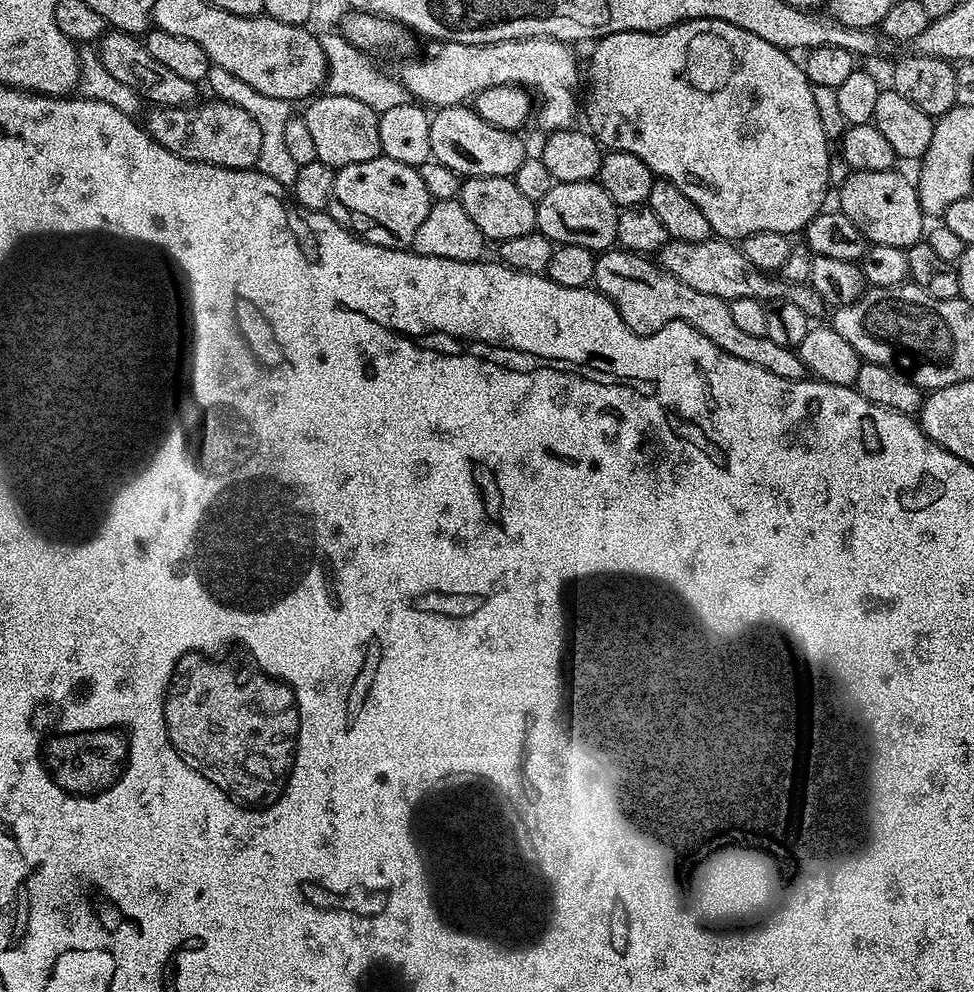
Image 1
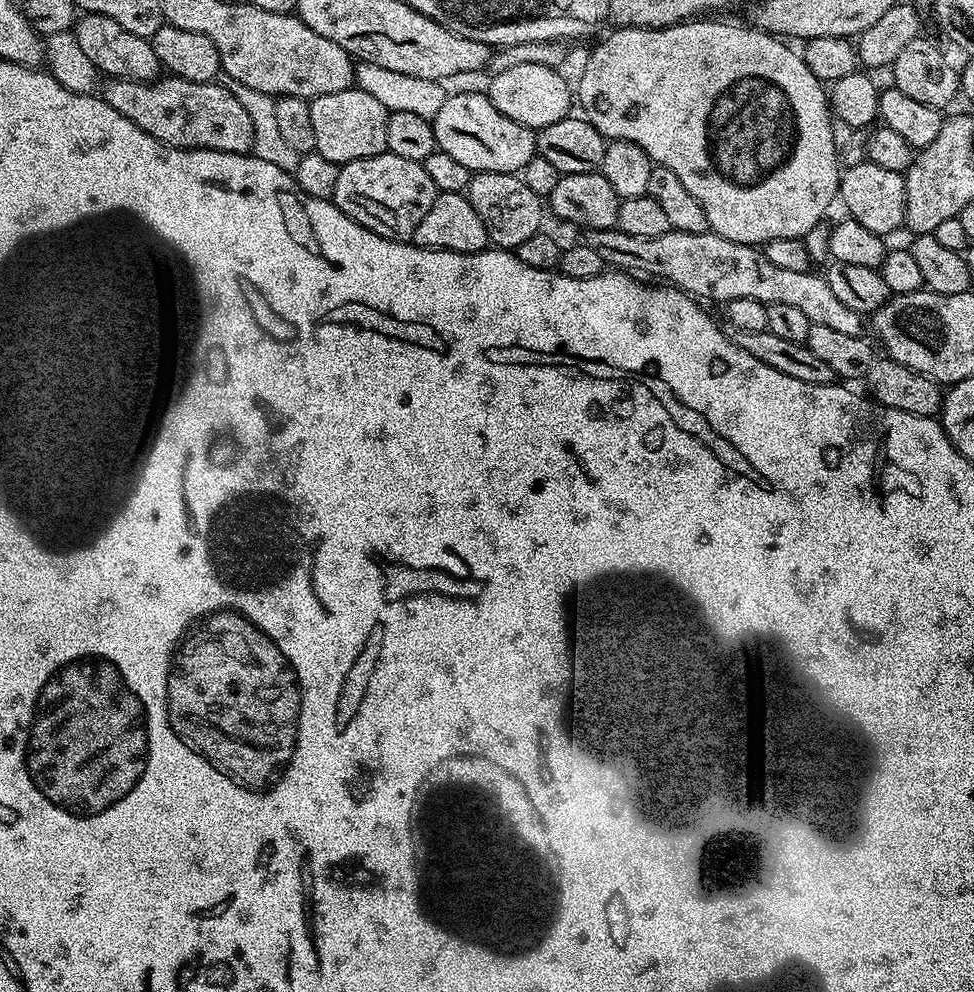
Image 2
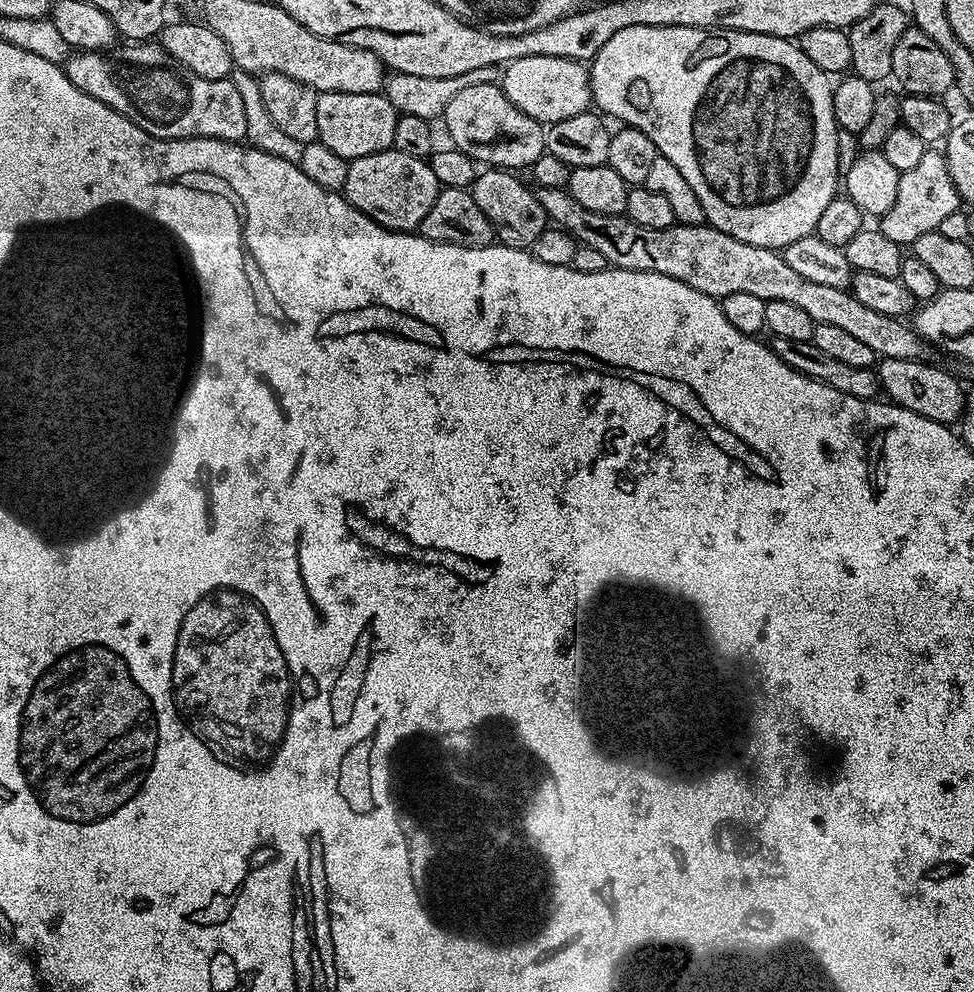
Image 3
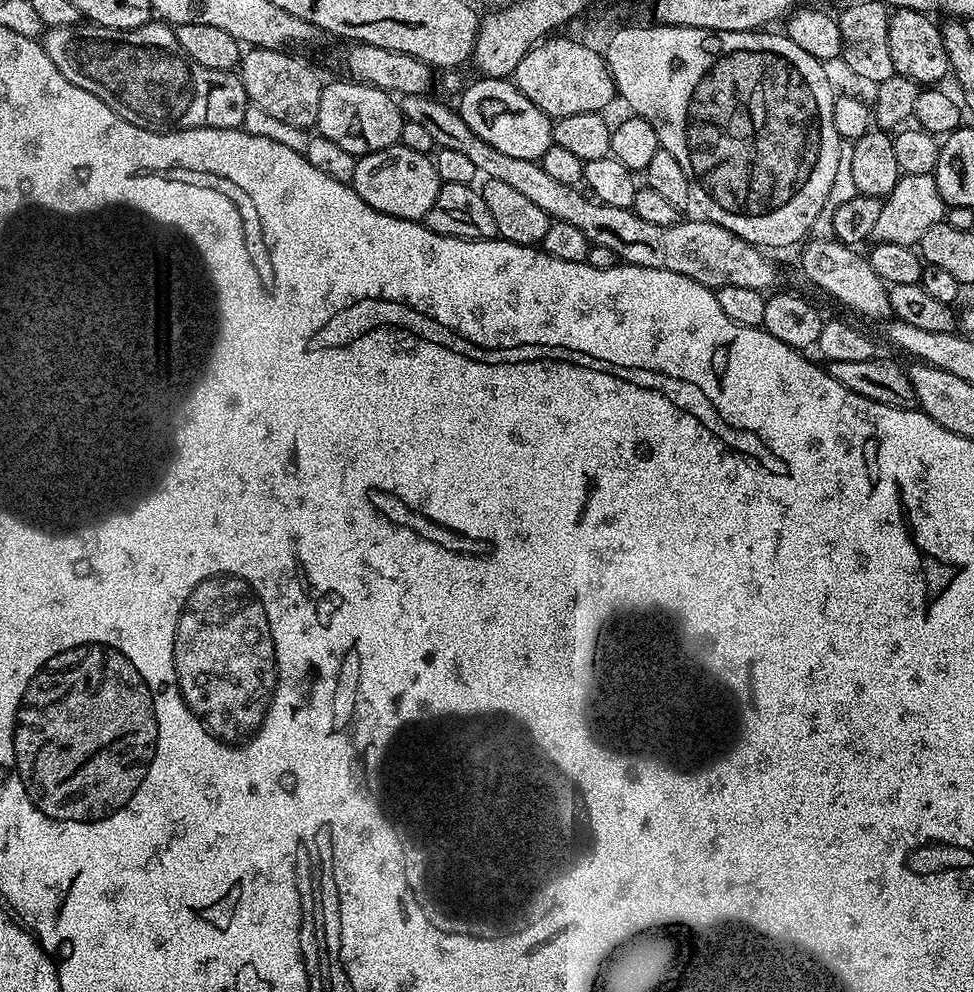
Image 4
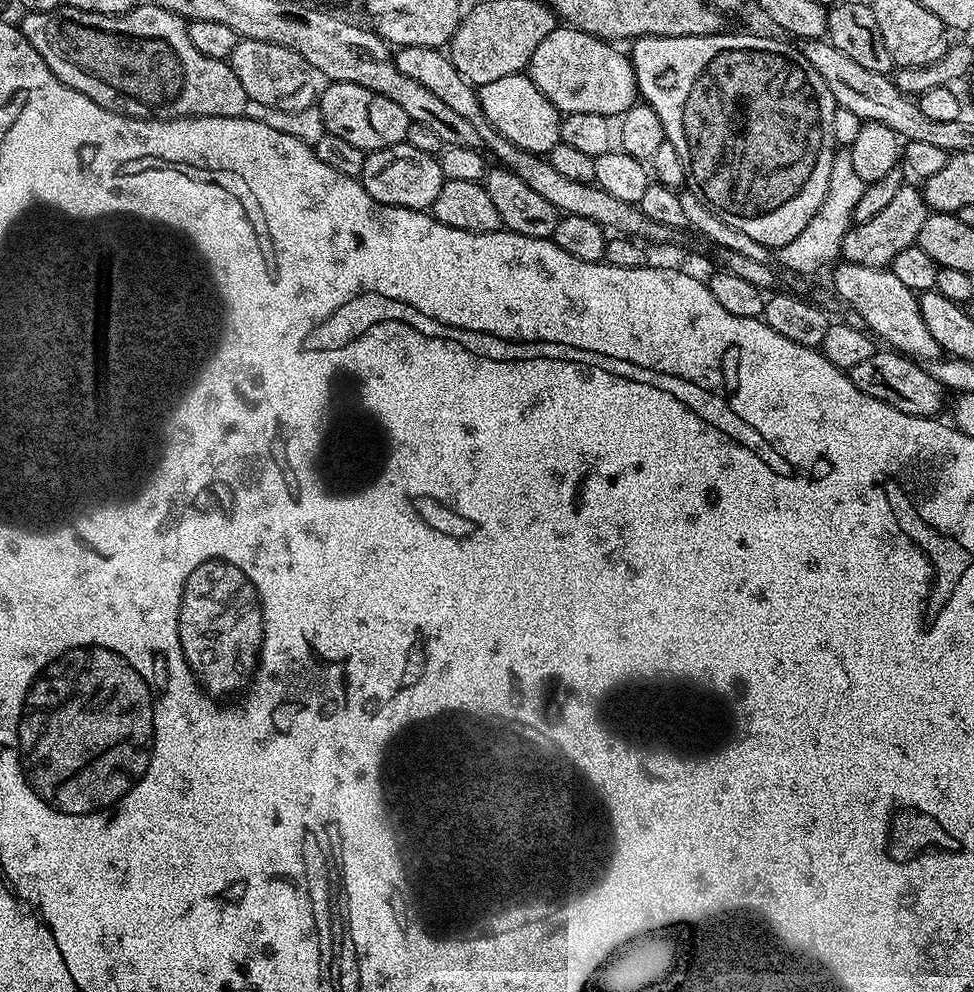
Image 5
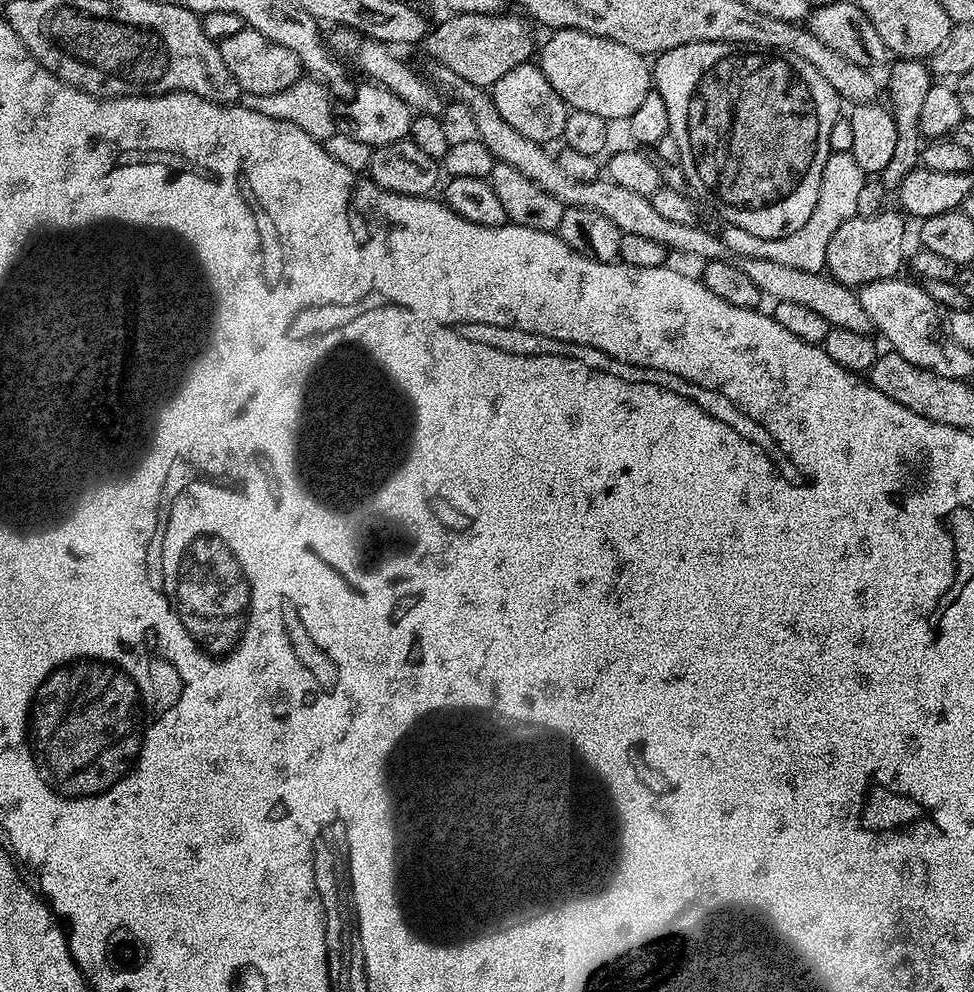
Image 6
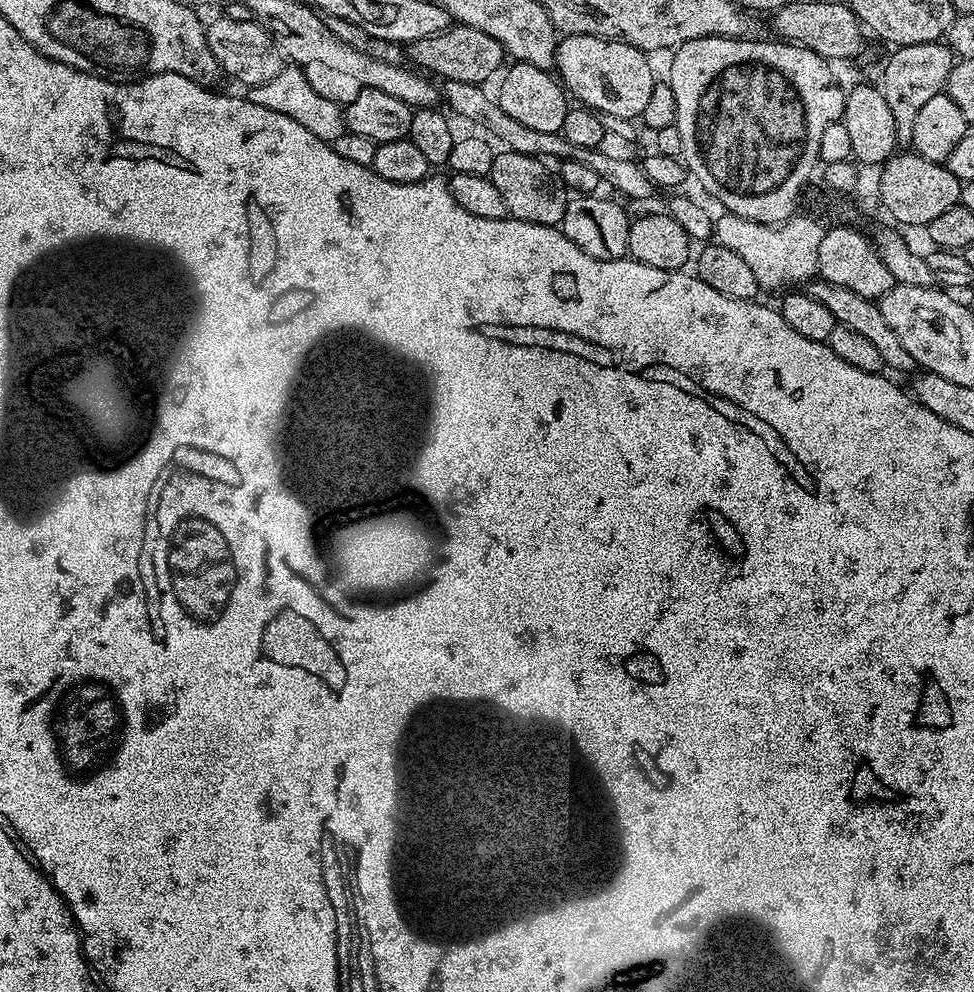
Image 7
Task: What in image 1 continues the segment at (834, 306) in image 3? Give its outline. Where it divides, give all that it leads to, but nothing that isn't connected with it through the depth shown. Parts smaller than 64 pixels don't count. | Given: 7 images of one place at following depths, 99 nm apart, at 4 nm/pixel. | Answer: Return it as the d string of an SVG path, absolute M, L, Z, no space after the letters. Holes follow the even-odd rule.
M713 238L706 242L682 242L669 239L667 246L658 253L658 263L665 272L678 278L678 282L686 282L686 286L702 294L714 294L714 298L727 301L754 298L767 302L783 297L794 302L794 306L799 306L809 318L816 318L826 311L823 298L808 284L788 284L786 287L783 279L760 272L758 266L754 266L754 262L750 262L750 258L746 258L743 251L731 240Z

